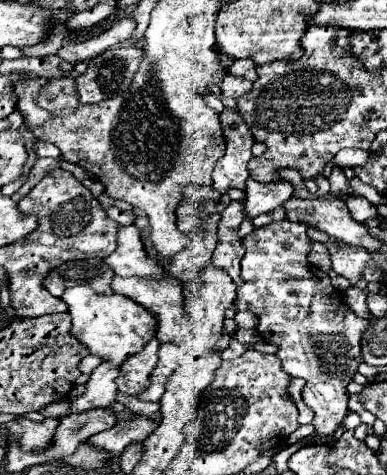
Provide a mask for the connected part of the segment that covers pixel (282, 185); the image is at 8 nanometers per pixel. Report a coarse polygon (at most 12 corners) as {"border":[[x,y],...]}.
{"border":[[246,180],[248,218],[272,212],[292,196],[290,182]]}

